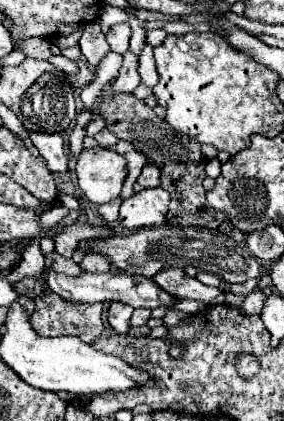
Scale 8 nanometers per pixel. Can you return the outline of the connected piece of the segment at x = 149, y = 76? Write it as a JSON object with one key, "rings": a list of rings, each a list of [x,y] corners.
{"rings":[[[146,45],[140,53],[140,65],[138,65],[138,73],[142,77],[142,85],[146,87],[154,87],[158,83],[158,73],[154,67],[154,55],[152,55],[154,47]]]}

